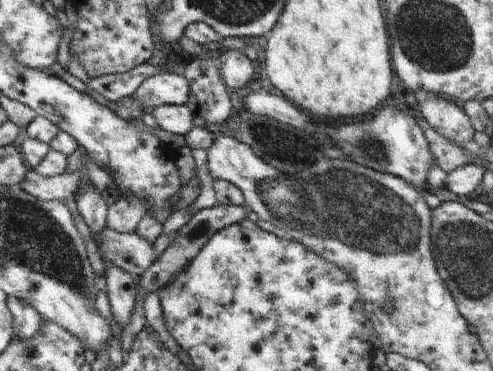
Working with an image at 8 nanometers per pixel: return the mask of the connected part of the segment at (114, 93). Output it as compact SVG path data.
M140 63L124 73L108 73L108 75L100 75L100 77L92 77L88 83L86 83L86 89L90 91L96 91L98 95L102 95L106 101L112 101L112 103L118 103L126 97L130 97L142 81L146 81L148 77L154 77L154 75L160 75L162 69L154 67L154 65L148 65L148 63Z

